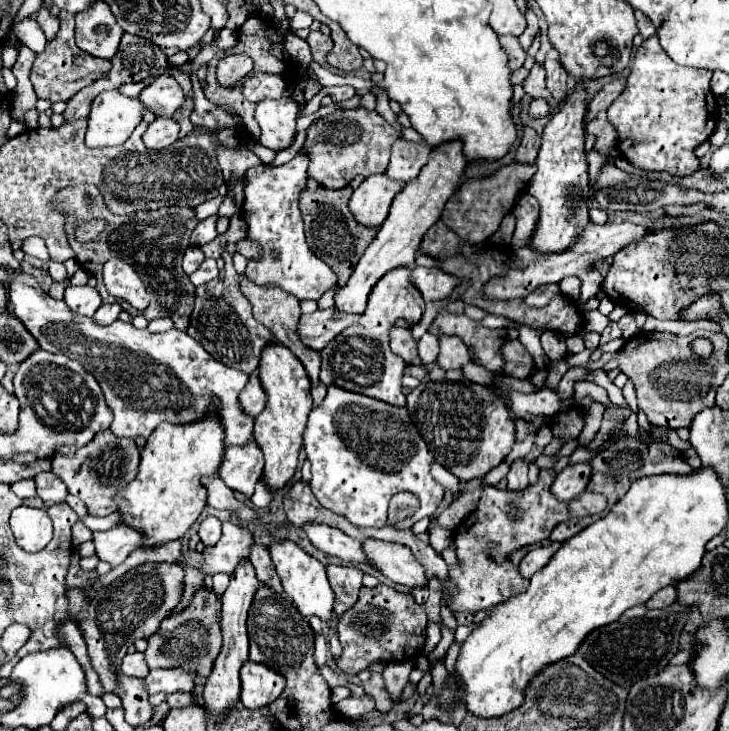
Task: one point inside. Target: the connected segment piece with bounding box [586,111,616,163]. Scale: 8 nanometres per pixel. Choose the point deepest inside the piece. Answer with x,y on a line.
605,136

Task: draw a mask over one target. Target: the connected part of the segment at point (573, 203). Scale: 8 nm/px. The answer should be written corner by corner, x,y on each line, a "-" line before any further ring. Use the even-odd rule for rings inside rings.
576,87
566,105
552,115
548,125
542,131
542,145
534,161
536,175
528,181
528,193
534,195
540,203
540,219
528,241
528,247
540,255
554,255
568,251
576,245
580,233
590,223
588,203
590,203
590,185
588,185
588,163
584,153
584,115
586,115
586,93
582,87

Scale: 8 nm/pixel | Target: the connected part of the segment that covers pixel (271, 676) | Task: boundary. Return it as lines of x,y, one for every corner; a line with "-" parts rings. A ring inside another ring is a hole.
244,663
242,671
240,671
240,679
242,679
242,693
240,693
240,701
244,707
248,709
260,709
266,703
266,693
270,691
270,685
276,689
276,697
280,697
280,693
284,691
284,675
270,671
264,665
258,663

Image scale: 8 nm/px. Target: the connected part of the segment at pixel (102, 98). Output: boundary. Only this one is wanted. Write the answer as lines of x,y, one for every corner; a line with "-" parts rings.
116,89
102,91
90,107
86,145
98,149
124,143
142,121
142,107
140,99
126,97

